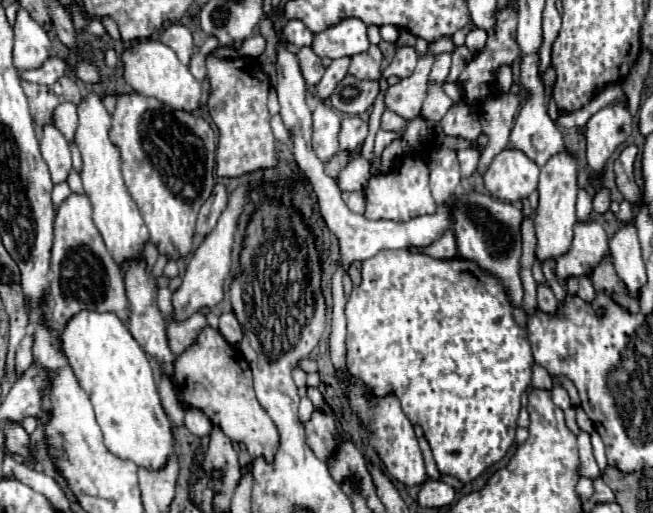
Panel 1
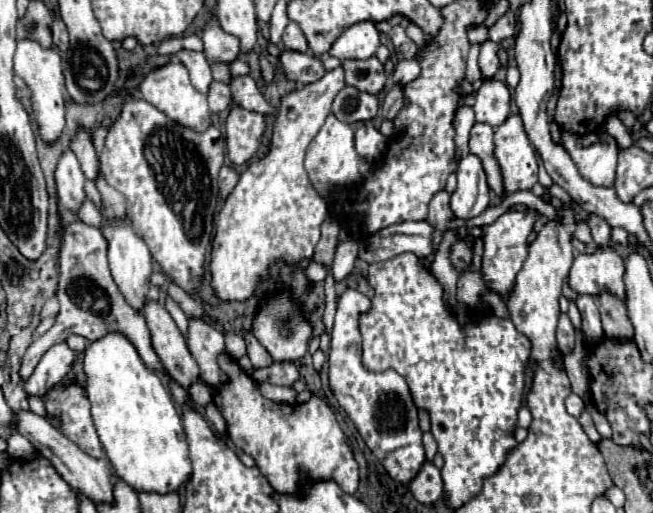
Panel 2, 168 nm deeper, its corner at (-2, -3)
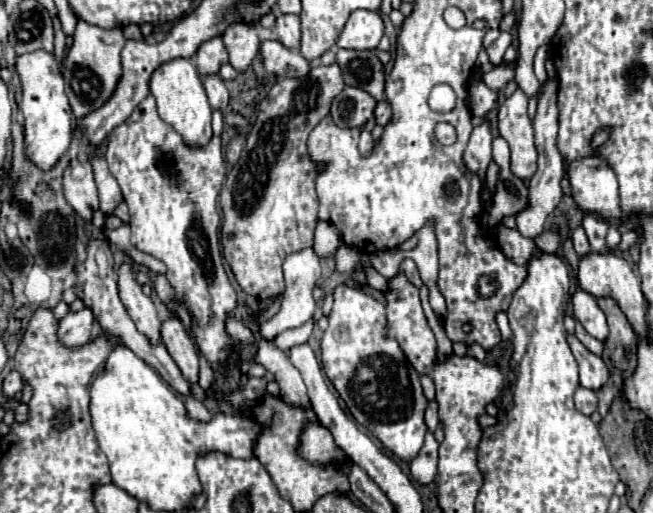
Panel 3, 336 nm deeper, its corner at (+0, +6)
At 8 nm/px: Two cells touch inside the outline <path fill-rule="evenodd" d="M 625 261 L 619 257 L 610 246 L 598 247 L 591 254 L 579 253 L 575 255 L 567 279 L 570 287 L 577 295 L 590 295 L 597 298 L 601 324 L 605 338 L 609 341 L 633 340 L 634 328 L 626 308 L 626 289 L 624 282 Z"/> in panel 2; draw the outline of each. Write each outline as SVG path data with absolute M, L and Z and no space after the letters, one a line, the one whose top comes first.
M605 246L591 254L575 255L567 281L577 295L597 298L602 293L611 293L625 301L624 275L625 261Z
M602 293L597 296L597 304L605 338L615 342L633 340L634 328L628 317L626 302L611 293Z

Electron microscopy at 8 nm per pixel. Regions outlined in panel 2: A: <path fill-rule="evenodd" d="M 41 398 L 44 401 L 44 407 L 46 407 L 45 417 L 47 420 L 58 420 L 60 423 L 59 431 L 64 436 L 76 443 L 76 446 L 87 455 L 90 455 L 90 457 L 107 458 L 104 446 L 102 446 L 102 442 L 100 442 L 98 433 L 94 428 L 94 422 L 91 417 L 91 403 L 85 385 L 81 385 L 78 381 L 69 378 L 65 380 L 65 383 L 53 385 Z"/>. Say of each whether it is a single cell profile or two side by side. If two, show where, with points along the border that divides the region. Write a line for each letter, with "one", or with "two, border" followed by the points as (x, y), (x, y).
A: one

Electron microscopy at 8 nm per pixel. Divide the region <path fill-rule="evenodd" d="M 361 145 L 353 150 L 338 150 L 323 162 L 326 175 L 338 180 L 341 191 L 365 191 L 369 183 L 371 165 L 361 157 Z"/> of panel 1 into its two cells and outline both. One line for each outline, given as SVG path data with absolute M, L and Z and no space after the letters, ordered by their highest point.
M358 145L357 149L353 150L340 149L332 155L329 160L325 160L323 165L326 175L337 178L340 175L340 172L346 168L347 163L351 162L353 159L359 159L361 155L361 147L361 145Z
M361 156L347 163L346 168L336 178L341 191L365 191L372 175L371 167L369 162Z

